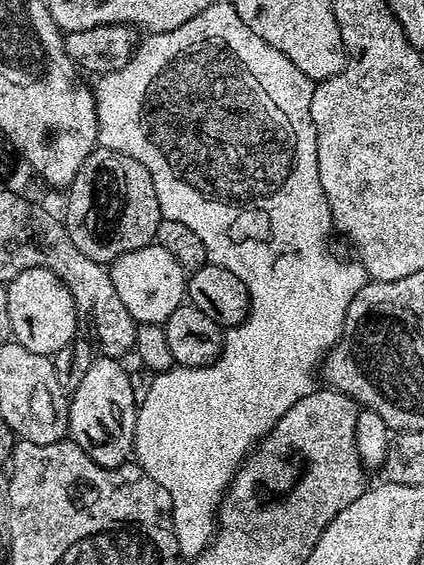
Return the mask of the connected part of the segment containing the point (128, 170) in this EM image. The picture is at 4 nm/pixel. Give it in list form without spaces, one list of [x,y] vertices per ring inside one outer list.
[[[100,147],[93,149],[69,184],[67,196],[69,202],[63,212],[65,230],[71,243],[75,243],[75,247],[79,247],[87,259],[95,259],[100,265],[108,266],[119,255],[127,255],[127,251],[154,244],[156,229],[162,219],[155,183],[151,183],[151,171],[147,171],[143,163],[131,159],[131,155]]]

